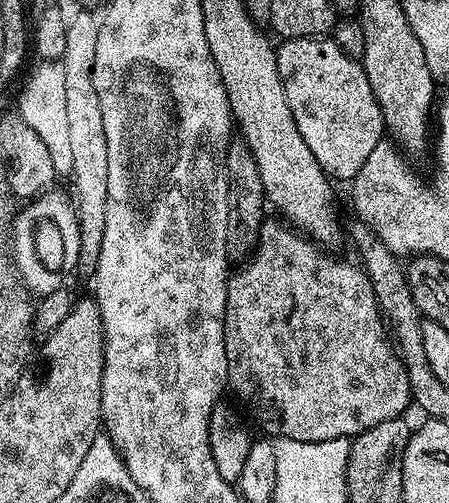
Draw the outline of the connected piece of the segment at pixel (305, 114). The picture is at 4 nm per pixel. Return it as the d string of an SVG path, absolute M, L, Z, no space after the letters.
M329 36L286 38L280 45L276 47L277 67L299 134L327 175L357 174L359 168L363 168L367 156L371 156L375 144L383 141L383 135L386 133L384 118L375 100L371 80L367 80L364 65L354 55L345 53Z

